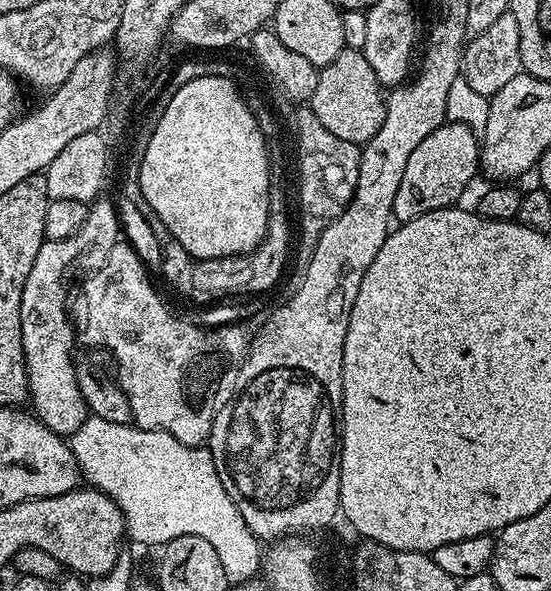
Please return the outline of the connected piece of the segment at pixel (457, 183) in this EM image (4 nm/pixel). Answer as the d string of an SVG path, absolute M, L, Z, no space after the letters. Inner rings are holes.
M447 120L445 125L436 127L412 155L408 155L408 167L404 167L404 179L400 179L400 187L396 190L394 200L393 220L401 223L411 221L425 213L431 213L437 209L449 209L462 197L462 192L466 189L466 184L474 177L474 172L480 169L480 137L477 132L460 122Z

